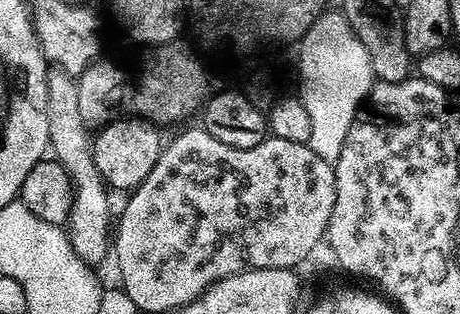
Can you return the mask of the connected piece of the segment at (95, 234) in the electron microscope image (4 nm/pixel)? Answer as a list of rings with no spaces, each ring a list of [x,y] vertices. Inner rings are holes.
[[[51,73],[48,77],[48,132],[49,149],[64,168],[74,189],[74,199],[68,219],[68,235],[80,260],[91,268],[97,267],[112,250],[112,218],[110,222],[110,198],[106,182],[100,176],[94,159],[92,136],[78,111],[78,84],[65,73]]]

